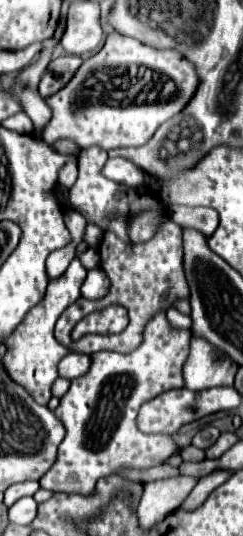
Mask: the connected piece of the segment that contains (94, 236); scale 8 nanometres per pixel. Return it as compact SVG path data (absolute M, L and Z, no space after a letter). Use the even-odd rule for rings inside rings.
M87 224L87 230L85 230L85 242L87 242L89 246L97 246L97 244L101 242L101 236L103 236L101 228L97 228L95 224Z

